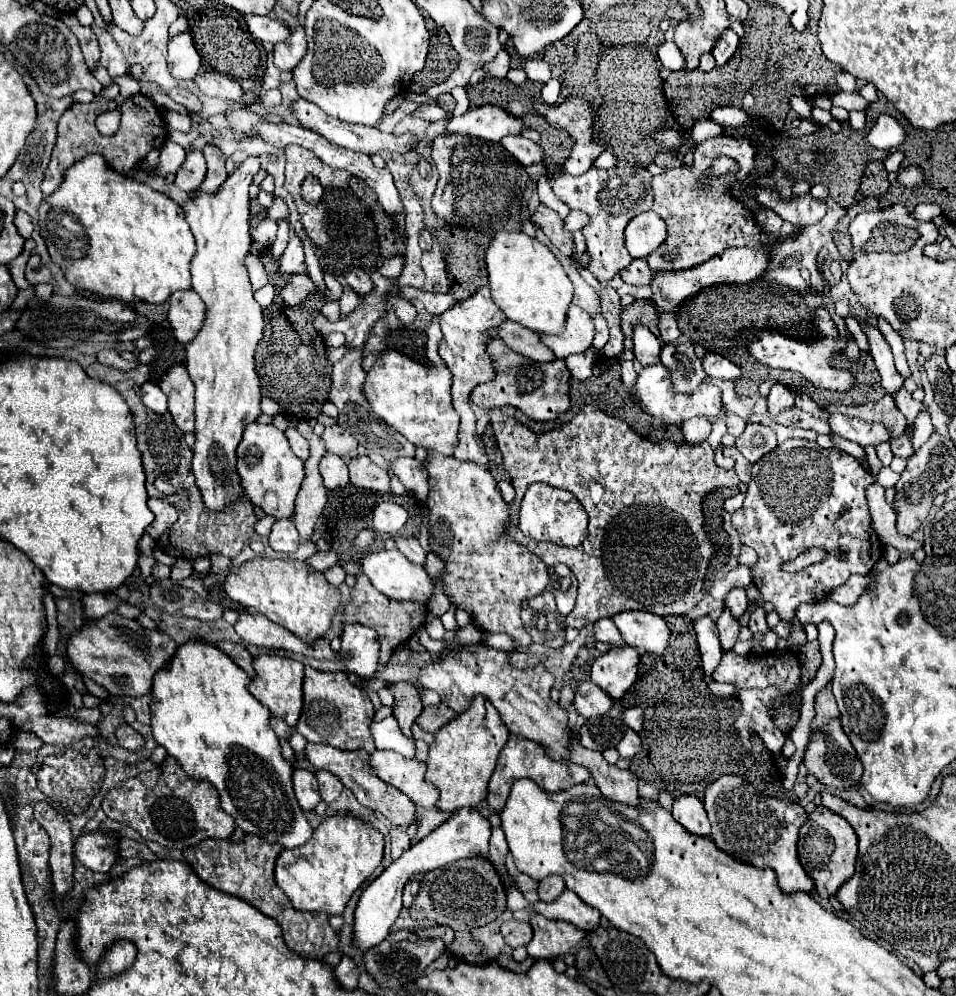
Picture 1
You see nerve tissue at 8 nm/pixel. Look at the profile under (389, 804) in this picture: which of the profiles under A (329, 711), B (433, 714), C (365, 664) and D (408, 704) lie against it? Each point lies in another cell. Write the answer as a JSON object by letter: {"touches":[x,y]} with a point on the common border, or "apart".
{"A":{"touches":[340,748]},"B":"apart","C":"apart","D":"apart"}

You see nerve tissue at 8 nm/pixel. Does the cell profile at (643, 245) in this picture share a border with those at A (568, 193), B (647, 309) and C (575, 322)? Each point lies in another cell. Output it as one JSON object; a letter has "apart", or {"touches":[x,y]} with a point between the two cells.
{"A":{"touches":[626,227]},"B":"apart","C":"apart"}

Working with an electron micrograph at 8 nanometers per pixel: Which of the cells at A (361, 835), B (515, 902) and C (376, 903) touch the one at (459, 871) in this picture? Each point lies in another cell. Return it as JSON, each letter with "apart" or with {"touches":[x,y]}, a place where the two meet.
{"A":"apart","B":{"touches":[506,898]},"C":{"touches":[454,861]}}

